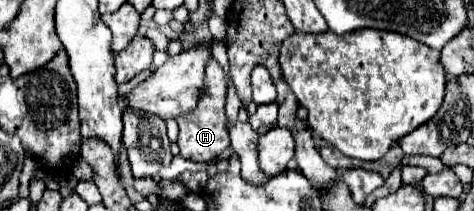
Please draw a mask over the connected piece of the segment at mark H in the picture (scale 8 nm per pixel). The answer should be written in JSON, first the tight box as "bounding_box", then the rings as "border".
{"bounding_box":[176,59,230,161],"border":[[[210,59],[210,67],[206,69],[206,93],[198,101],[198,107],[190,113],[184,113],[176,117],[180,133],[178,133],[178,147],[180,155],[190,161],[212,161],[216,159],[228,145],[230,145],[230,135],[226,129],[226,117],[224,117],[224,105],[226,105],[226,77],[216,63],[216,59]]]}

